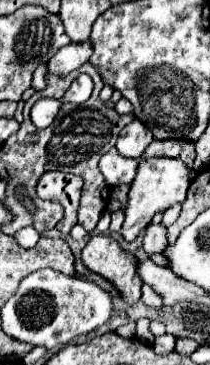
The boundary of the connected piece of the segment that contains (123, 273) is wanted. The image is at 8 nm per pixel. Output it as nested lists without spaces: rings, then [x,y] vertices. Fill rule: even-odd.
[[[93,235],[83,247],[81,259],[91,271],[109,279],[127,303],[139,301],[143,283],[137,275],[137,257],[125,251],[119,241],[109,235]]]

